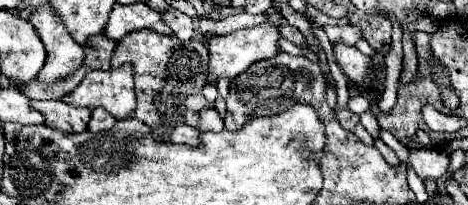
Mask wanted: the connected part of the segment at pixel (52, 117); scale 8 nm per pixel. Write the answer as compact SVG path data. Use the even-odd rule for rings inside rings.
M31 101L31 107L37 109L43 117L45 117L45 125L51 129L59 129L61 133L83 133L87 129L89 117L91 117L91 109L83 109L83 107L71 107L63 101Z

